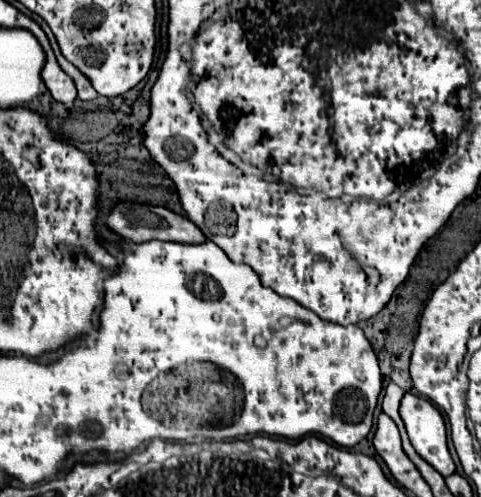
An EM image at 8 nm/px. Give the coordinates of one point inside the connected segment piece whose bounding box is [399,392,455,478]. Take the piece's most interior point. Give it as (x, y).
(426, 428)

